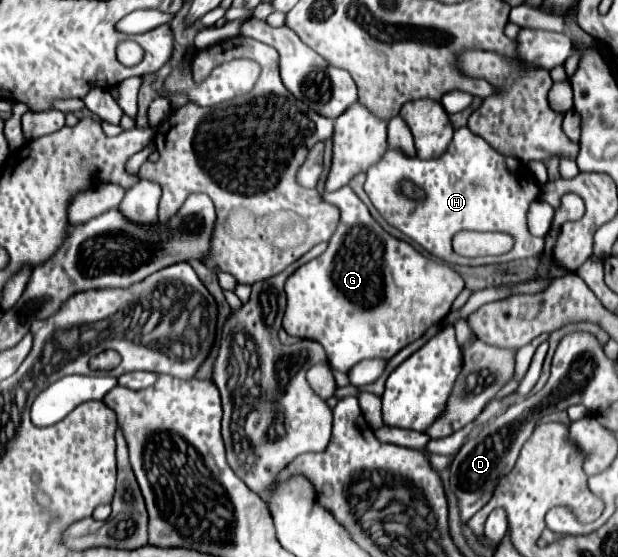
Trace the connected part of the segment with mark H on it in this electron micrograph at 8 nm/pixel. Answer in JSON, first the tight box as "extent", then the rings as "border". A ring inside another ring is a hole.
{"extent":[365,126,545,266],"border":[[[467,126],[457,128],[455,136],[449,144],[449,148],[435,160],[421,160],[421,158],[407,158],[401,150],[387,150],[385,156],[367,170],[367,182],[365,192],[371,198],[373,206],[379,210],[379,214],[397,230],[401,230],[405,236],[421,244],[429,254],[449,262],[449,264],[467,264],[467,266],[481,266],[481,264],[501,264],[511,262],[517,258],[531,258],[535,254],[543,254],[545,240],[535,238],[527,230],[527,208],[533,200],[539,198],[539,186],[535,184],[533,176],[529,174],[527,166],[523,166],[519,160],[511,156],[499,154],[495,148],[491,148],[481,136],[473,134]],[[399,182],[413,182],[417,188],[423,190],[423,200],[411,200],[405,194],[399,192]],[[459,230],[477,230],[477,232],[505,232],[515,238],[515,246],[511,252],[503,256],[485,256],[485,258],[461,258],[453,252],[451,240]]]}

